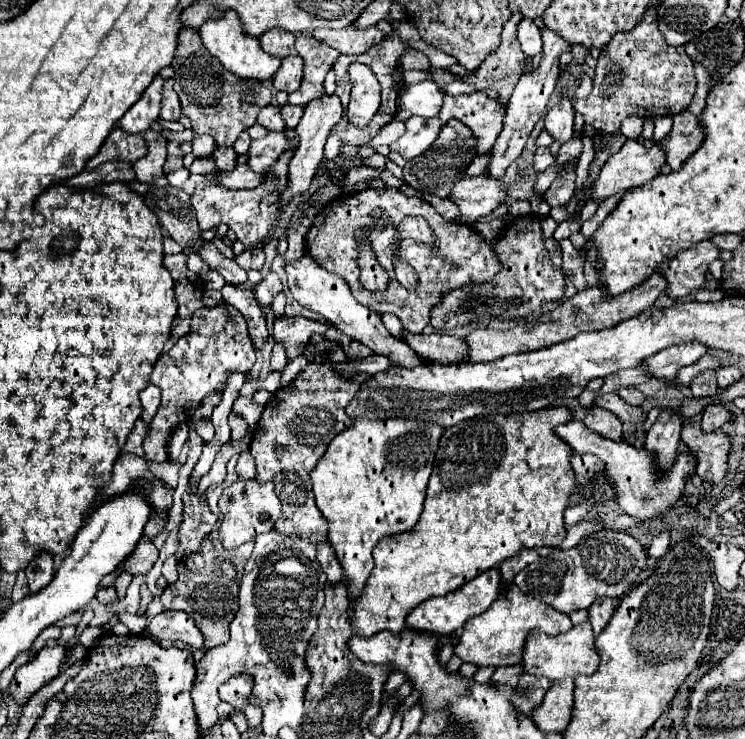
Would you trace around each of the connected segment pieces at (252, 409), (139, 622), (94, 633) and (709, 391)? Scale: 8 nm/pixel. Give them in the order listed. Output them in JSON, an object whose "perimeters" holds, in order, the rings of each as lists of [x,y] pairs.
{"perimeters":[[[[239,396],[233,404],[232,410],[237,415],[243,416],[249,427],[254,427],[258,424],[264,407],[257,406],[257,403],[251,397]]],[[[122,613],[118,615],[119,620],[128,627],[130,633],[140,634],[146,627],[146,616],[131,615]]],[[[97,626],[97,628],[85,628],[79,636],[77,636],[77,646],[85,646],[85,648],[91,648],[95,642],[97,642],[97,638],[101,636],[101,628]]],[[[705,370],[699,376],[695,376],[691,384],[691,392],[699,396],[713,396],[717,392],[717,380],[715,380],[715,370]]]]}

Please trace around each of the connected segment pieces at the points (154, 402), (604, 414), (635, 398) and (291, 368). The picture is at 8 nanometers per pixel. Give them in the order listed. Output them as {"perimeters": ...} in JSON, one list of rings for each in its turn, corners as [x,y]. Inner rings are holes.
{"perimeters":[[[[149,384],[143,392],[141,392],[141,404],[143,404],[143,414],[141,418],[151,422],[151,418],[155,416],[157,412],[157,406],[159,406],[159,388],[155,384]]],[[[599,406],[589,408],[583,422],[587,424],[587,428],[595,430],[597,434],[601,434],[605,438],[611,438],[617,442],[623,438],[623,422],[613,412],[609,412],[605,408],[599,408]]],[[[625,386],[619,390],[619,394],[623,396],[623,400],[627,400],[627,404],[633,404],[633,406],[641,406],[647,398],[641,390],[637,390],[635,386]]],[[[299,354],[297,358],[289,360],[287,366],[281,370],[281,386],[285,386],[287,382],[293,382],[307,368],[307,364],[309,364],[309,360],[305,354]]]]}

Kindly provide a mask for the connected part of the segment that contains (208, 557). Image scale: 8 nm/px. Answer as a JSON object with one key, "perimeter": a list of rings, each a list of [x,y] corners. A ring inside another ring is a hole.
{"perimeter":[[[209,538],[203,540],[199,552],[191,554],[191,558],[187,558],[187,560],[179,562],[179,568],[177,568],[179,580],[177,580],[177,584],[167,586],[163,590],[161,600],[167,610],[185,610],[187,614],[191,614],[197,628],[205,636],[205,648],[211,650],[211,648],[225,644],[229,640],[229,624],[235,618],[235,612],[239,608],[239,600],[237,600],[237,590],[231,588],[229,580],[227,580],[227,584],[225,582],[221,584],[219,570],[207,570],[207,568],[233,568],[231,562],[217,558]],[[201,568],[205,568],[205,570],[201,572]]]}

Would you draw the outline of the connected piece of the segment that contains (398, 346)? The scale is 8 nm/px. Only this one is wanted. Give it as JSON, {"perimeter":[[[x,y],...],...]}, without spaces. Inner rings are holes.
{"perimeter":[[[305,254],[301,260],[297,260],[297,262],[293,262],[293,264],[287,264],[285,270],[287,270],[287,284],[289,284],[289,290],[291,290],[293,298],[295,298],[299,304],[303,304],[305,308],[309,308],[309,310],[321,314],[327,322],[331,322],[335,328],[339,328],[341,332],[345,332],[349,338],[353,338],[353,340],[364,344],[376,354],[387,356],[395,366],[415,368],[415,366],[421,366],[421,364],[431,364],[427,358],[419,356],[407,342],[403,342],[403,340],[399,340],[399,338],[393,338],[393,336],[387,332],[387,328],[383,326],[381,316],[379,316],[375,310],[371,310],[371,308],[359,304],[359,302],[351,296],[351,292],[349,292],[345,280],[339,278],[339,276],[331,276],[327,270],[319,268],[319,266],[311,260],[311,256]]]}

